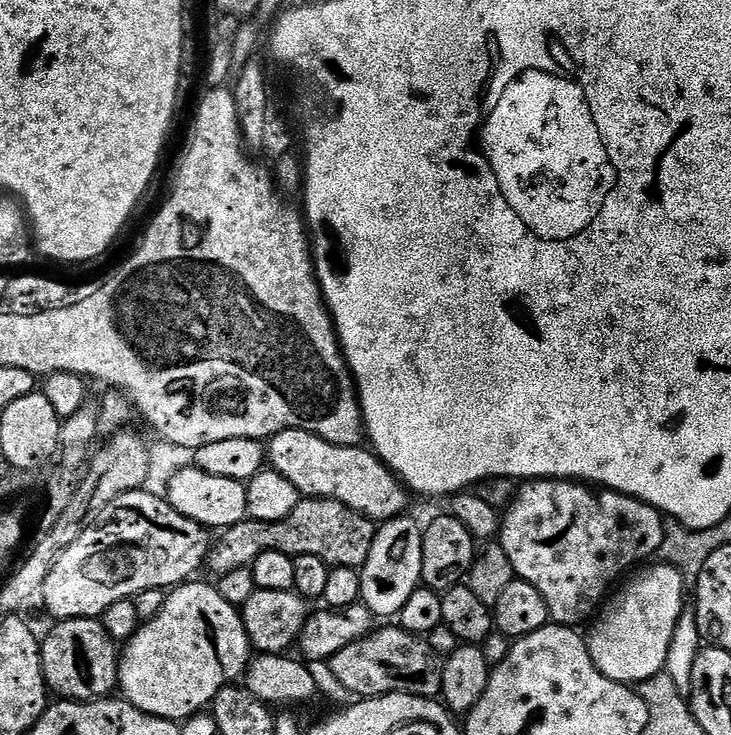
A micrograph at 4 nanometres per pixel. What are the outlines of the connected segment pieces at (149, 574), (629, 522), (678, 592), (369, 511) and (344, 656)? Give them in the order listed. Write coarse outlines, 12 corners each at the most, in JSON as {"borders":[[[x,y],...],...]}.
{"borders":[[[127,492],[62,550],[54,621],[98,618],[205,567],[209,533]],[[525,483],[498,543],[551,623],[591,621],[663,542],[622,492]],[[663,562],[607,601],[591,660],[629,686],[663,671],[686,579]],[[306,430],[267,441],[271,471],[305,497],[377,522],[407,513],[409,489],[367,447]],[[379,628],[338,650],[333,678],[356,698],[439,697],[427,639]]]}

